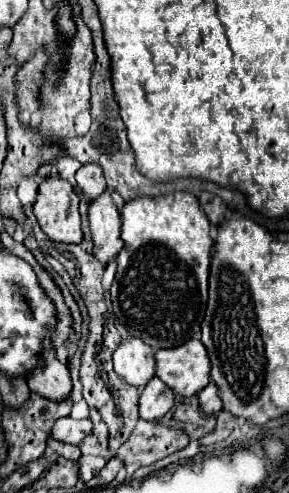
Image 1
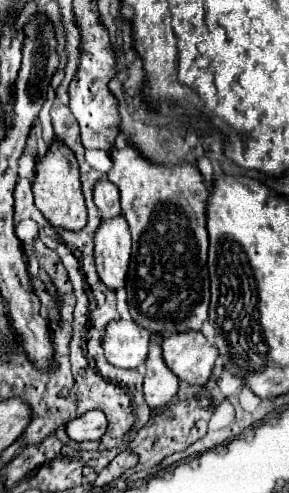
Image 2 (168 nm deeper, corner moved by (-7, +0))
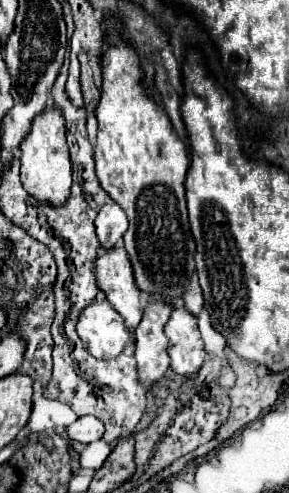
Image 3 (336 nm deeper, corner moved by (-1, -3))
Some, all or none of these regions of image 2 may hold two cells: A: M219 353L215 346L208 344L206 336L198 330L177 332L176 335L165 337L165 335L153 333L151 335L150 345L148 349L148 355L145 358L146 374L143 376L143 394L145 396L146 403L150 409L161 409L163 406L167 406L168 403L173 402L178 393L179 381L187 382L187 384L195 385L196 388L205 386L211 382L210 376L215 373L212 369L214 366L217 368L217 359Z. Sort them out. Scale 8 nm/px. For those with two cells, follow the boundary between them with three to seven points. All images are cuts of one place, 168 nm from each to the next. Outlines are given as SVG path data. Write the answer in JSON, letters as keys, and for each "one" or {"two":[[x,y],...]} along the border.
{"A":{"two":[[165,337],[160,342],[163,361],[179,380]]}}

